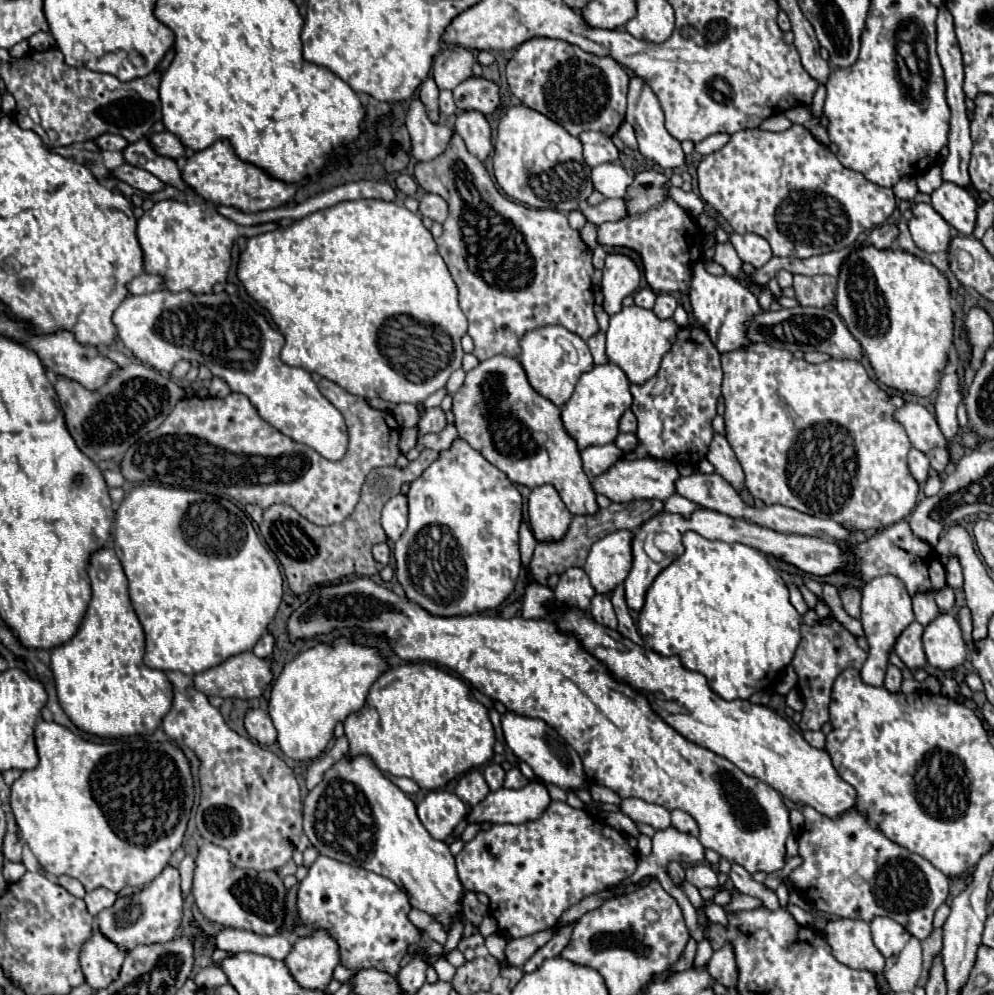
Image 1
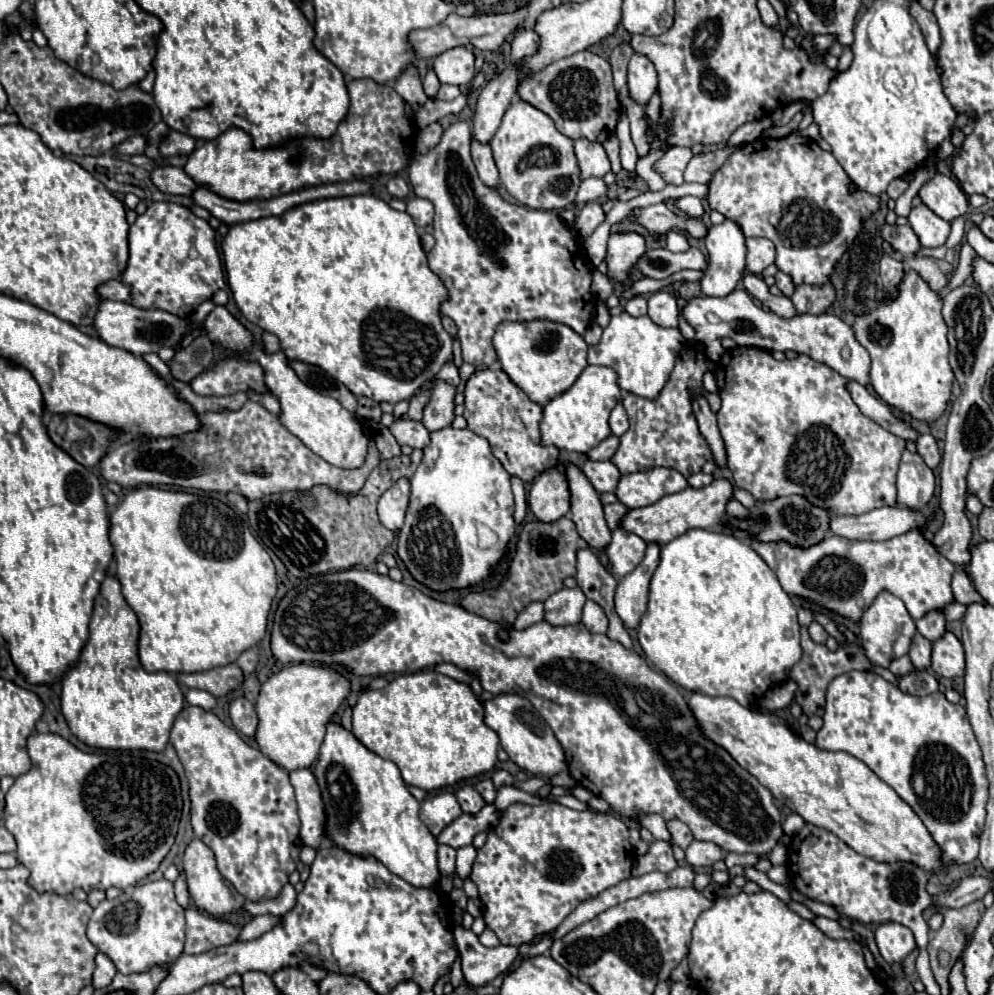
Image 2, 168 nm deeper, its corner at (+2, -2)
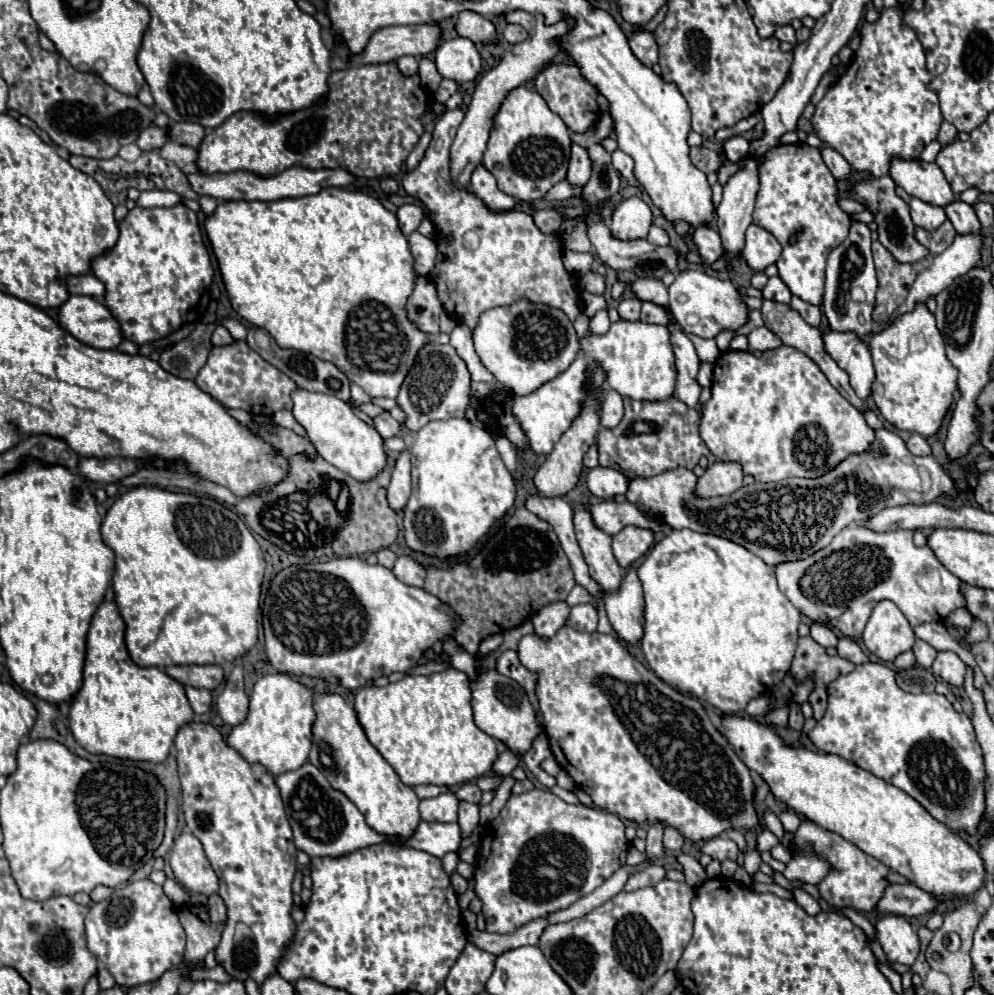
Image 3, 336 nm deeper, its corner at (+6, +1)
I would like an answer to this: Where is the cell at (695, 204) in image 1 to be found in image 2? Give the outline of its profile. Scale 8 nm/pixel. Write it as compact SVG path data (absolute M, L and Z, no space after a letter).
M586 178L578 190L578 196L576 196L576 204L586 204L586 202L594 202L594 200L600 200L600 198L606 198L608 194L608 186L604 184L602 178Z

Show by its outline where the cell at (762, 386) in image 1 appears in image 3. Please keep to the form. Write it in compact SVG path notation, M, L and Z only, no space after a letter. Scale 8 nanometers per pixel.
M782 345L778 349L770 349L766 353L762 353L762 357L754 357L748 351L726 351L718 357L716 365L714 365L714 381L712 381L712 397L708 403L704 403L702 407L702 423L700 423L700 437L704 439L704 443L708 445L710 453L716 455L722 461L740 461L744 467L746 475L754 475L756 481L760 483L772 483L772 481L782 481L786 477L820 477L826 471L834 469L842 459L846 459L850 453L864 453L868 449L868 445L874 441L874 431L866 425L862 413L850 405L826 379L826 375L818 369L818 365L804 355L802 351Z

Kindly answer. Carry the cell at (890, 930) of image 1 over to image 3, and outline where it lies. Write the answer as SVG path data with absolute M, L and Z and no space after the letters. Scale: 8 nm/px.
M884 915L876 923L880 945L892 963L912 965L920 953L920 939L912 925L900 915Z

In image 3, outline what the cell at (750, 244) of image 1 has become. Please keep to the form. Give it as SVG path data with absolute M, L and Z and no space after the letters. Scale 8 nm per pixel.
M754 223L746 229L746 245L742 249L742 257L754 271L764 271L768 265L776 263L780 253L780 243L776 237L772 237L772 233Z

